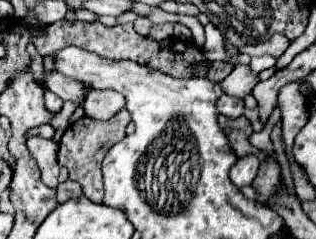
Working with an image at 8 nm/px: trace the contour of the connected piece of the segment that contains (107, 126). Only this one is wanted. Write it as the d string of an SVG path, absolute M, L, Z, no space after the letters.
M121 110L119 114L115 114L111 120L107 122L99 122L93 118L81 118L77 122L73 122L61 142L59 142L59 166L65 166L69 170L69 178L79 182L83 188L83 194L91 200L91 202L101 202L103 200L103 178L101 178L101 162L107 154L107 150L117 144L119 140L125 138L125 128L129 124L129 112Z

